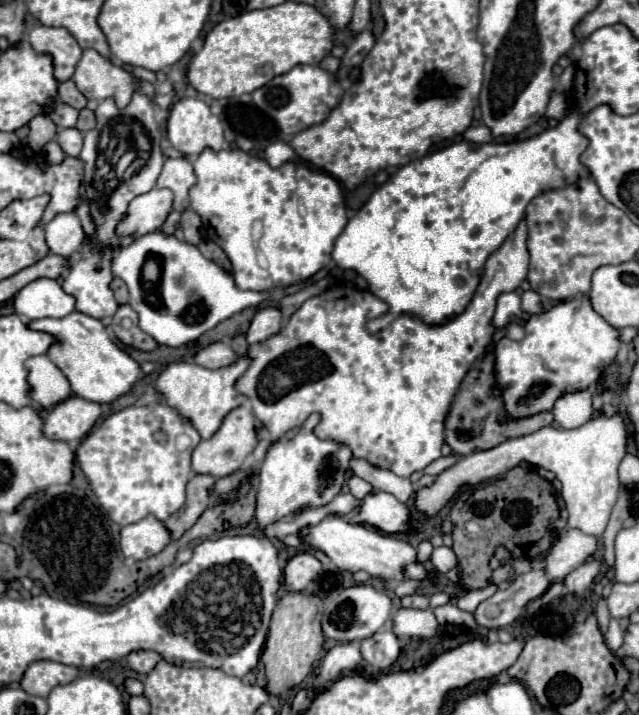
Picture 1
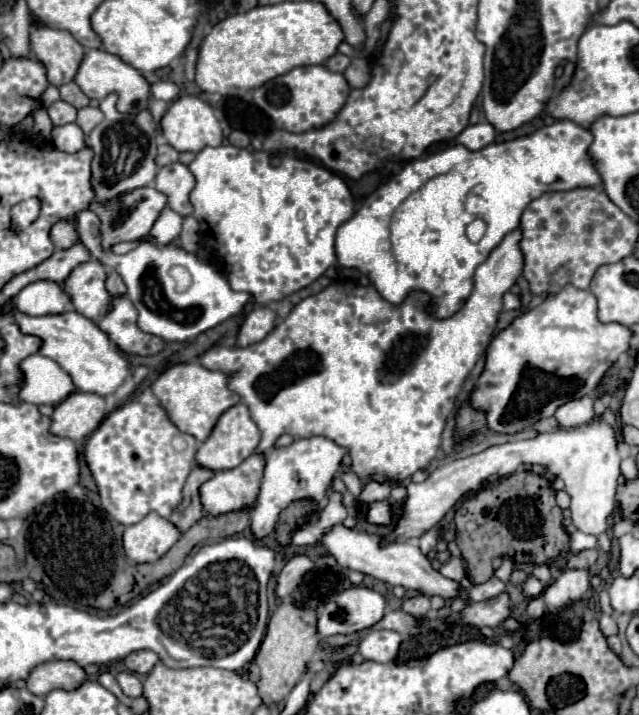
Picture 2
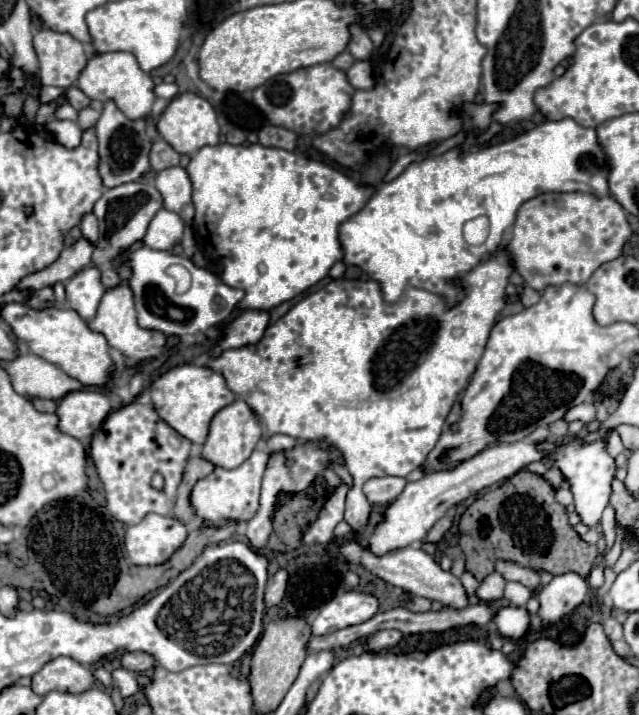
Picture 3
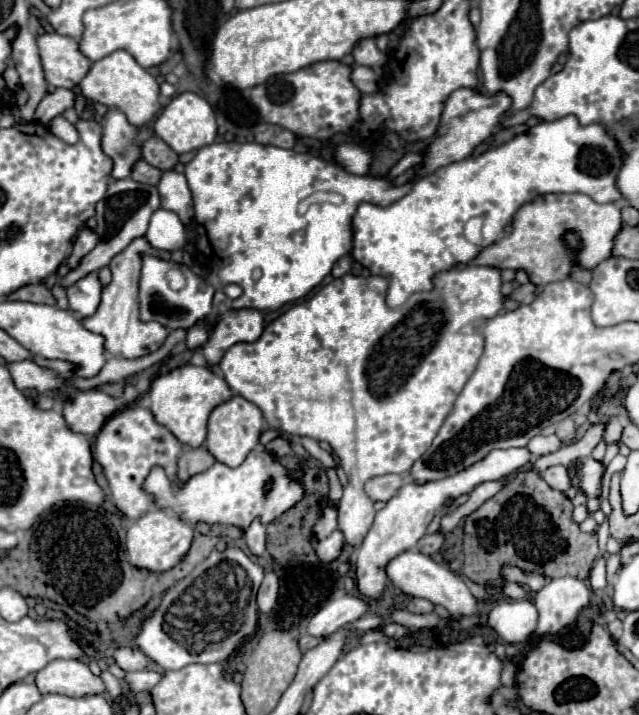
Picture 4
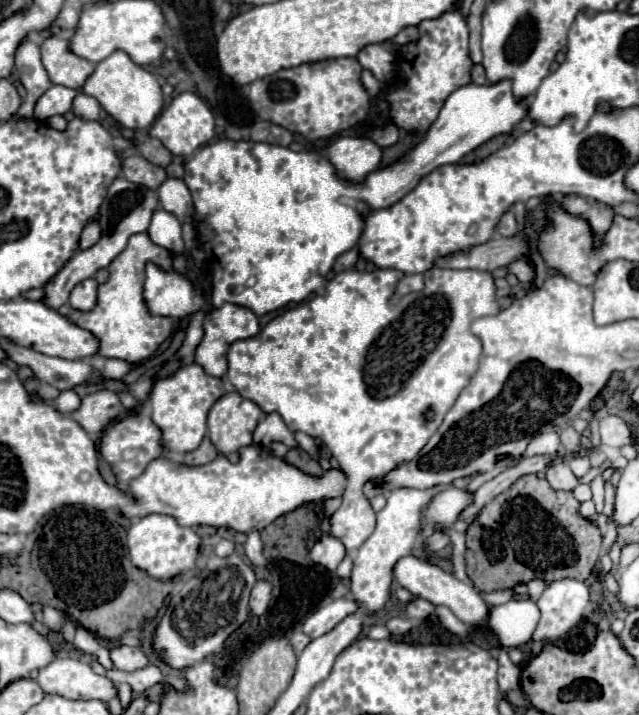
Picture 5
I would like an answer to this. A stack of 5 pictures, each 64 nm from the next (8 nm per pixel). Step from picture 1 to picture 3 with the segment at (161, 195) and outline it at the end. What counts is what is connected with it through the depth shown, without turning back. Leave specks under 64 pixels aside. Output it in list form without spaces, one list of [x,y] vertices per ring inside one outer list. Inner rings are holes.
[[[136,180],[136,182],[128,182],[128,184],[116,186],[116,188],[104,190],[102,198],[94,204],[94,214],[100,222],[100,236],[98,236],[90,266],[100,268],[102,264],[116,258],[124,248],[142,240],[150,220],[154,218],[154,214],[160,208],[162,208],[160,192],[154,188],[154,184],[150,184],[146,180]]]

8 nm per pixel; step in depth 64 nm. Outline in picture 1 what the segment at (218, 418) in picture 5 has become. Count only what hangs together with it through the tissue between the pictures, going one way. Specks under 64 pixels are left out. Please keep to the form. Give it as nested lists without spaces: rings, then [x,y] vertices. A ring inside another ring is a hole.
[[[238,406],[232,412],[226,414],[226,418],[222,420],[218,432],[208,438],[202,440],[194,454],[192,454],[192,470],[194,472],[204,472],[204,474],[212,474],[214,478],[222,478],[232,474],[234,470],[238,470],[242,466],[242,462],[246,460],[246,456],[256,448],[258,444],[258,434],[256,434],[256,420],[252,416],[252,412],[246,406]]]

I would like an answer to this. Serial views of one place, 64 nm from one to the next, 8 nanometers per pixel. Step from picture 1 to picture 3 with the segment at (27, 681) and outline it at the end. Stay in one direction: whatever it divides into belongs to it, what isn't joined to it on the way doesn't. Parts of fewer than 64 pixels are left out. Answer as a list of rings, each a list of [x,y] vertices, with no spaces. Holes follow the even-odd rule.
[[[54,658],[32,676],[32,690],[40,696],[52,690],[82,694],[94,686],[96,678],[92,676],[92,670],[72,658]]]

